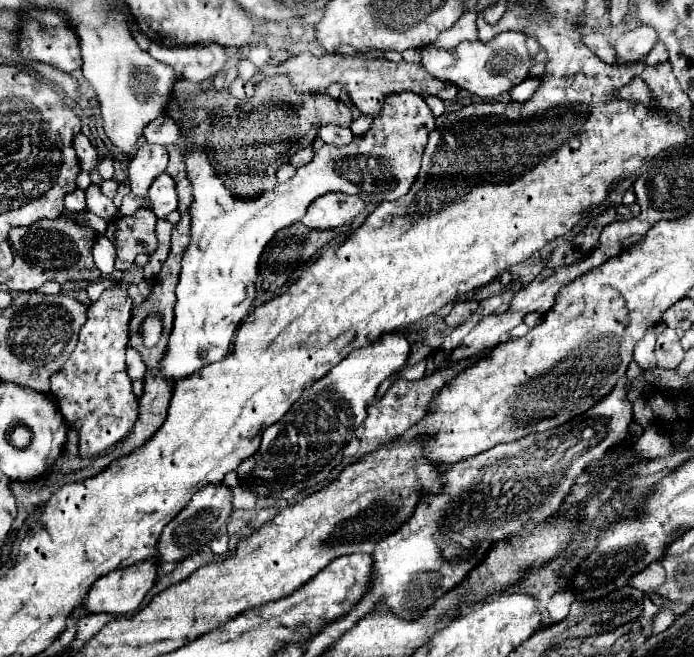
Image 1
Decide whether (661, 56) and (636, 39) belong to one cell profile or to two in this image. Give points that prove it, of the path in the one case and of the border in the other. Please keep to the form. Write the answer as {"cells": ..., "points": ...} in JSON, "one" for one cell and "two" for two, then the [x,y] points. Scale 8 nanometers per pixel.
{"cells":"two","points":[[644,61],[644,59],[649,55],[649,52],[651,52],[651,50],[653,50],[653,48],[655,47],[655,44],[658,44],[658,41]]}

